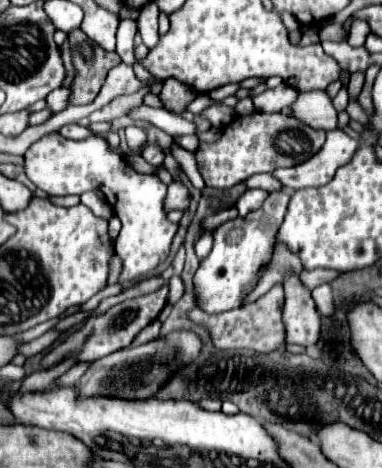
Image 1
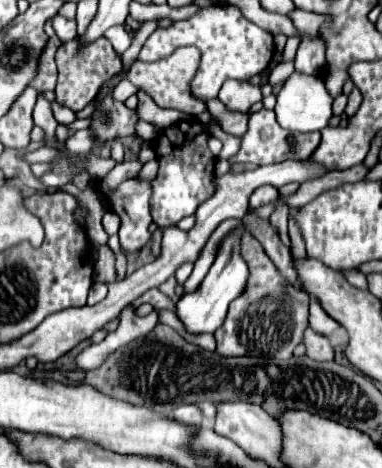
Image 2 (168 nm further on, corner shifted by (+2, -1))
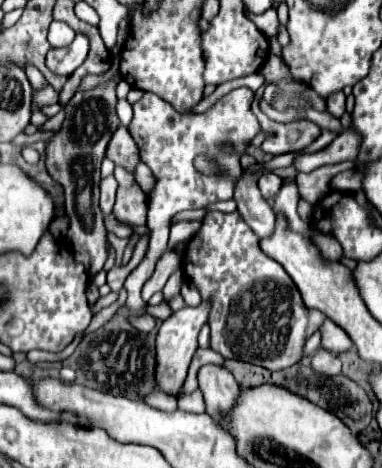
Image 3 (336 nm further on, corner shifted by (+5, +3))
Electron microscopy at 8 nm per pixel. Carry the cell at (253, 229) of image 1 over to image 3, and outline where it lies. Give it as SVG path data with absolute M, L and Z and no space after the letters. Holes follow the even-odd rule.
M202 300L198 306L184 306L182 310L172 312L170 318L166 318L160 326L158 338L156 338L156 358L158 358L158 368L156 368L156 378L160 380L160 390L166 394L176 396L180 386L184 384L190 360L198 348L198 334L200 328L208 322L208 314L210 314L212 302L210 300Z

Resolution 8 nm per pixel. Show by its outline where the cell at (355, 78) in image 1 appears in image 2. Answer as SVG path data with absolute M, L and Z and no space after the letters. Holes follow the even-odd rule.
M353 88L353 92L349 94L349 102L347 102L347 108L345 108L345 114L351 118L361 106L361 92L357 88Z

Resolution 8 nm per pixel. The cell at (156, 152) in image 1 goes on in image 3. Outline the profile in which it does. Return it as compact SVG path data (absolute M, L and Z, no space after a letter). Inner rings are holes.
M110 174L110 176L100 180L100 208L102 208L104 214L112 212L116 190L118 190L118 182L116 182L114 174Z

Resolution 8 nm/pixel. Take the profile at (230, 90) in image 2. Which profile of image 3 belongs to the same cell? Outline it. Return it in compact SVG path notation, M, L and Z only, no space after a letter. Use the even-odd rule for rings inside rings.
M236 88L222 96L206 114L182 114L174 110L172 104L164 102L160 96L148 92L144 94L132 108L134 118L128 126L132 138L138 144L142 162L152 170L154 174L154 188L148 194L148 226L152 230L148 250L142 258L142 262L130 272L130 276L124 282L124 288L128 292L126 308L134 314L144 312L146 302L140 296L142 284L152 276L156 262L162 258L162 254L168 248L168 232L170 232L170 218L180 210L194 210L204 208L218 200L228 200L234 196L236 180L242 176L240 166L240 154L244 154L248 142L260 132L256 116L250 112L252 104L252 90L250 88ZM222 142L234 144L234 154L226 154L218 150L216 146ZM196 156L208 156L218 168L218 174L202 174L194 166Z

